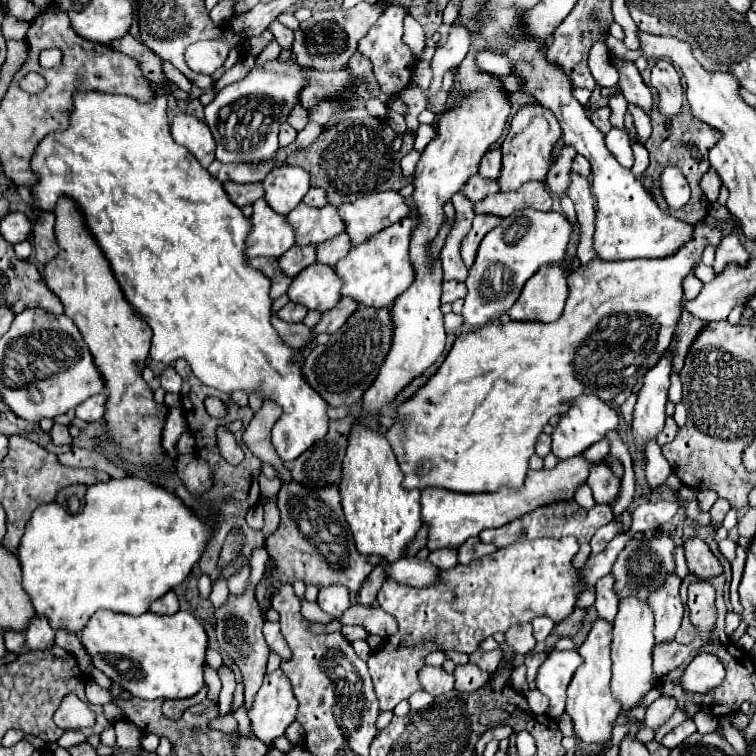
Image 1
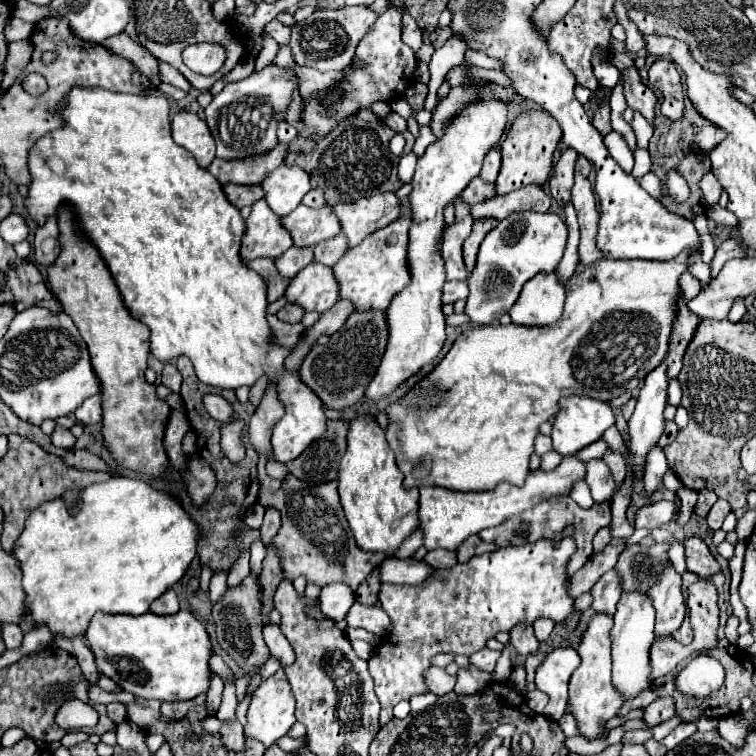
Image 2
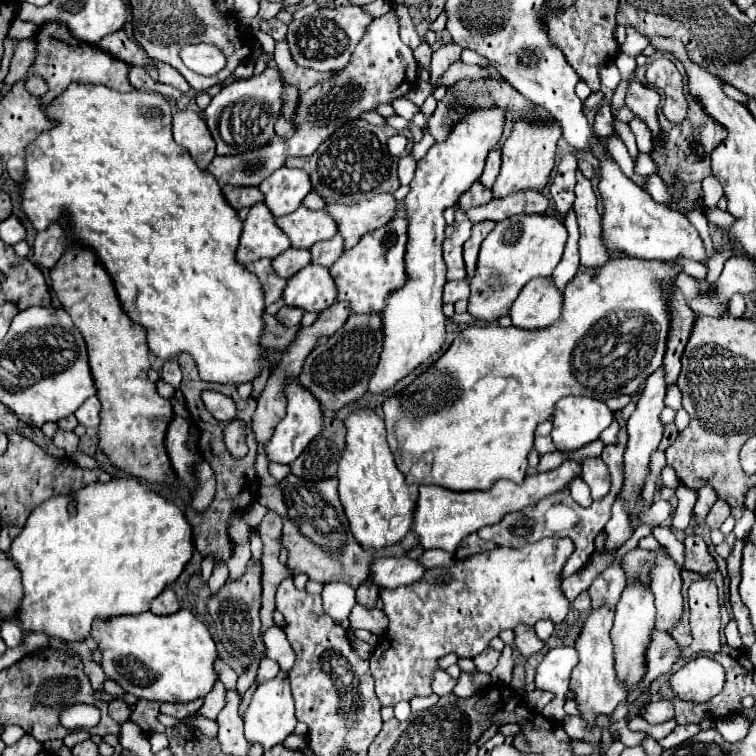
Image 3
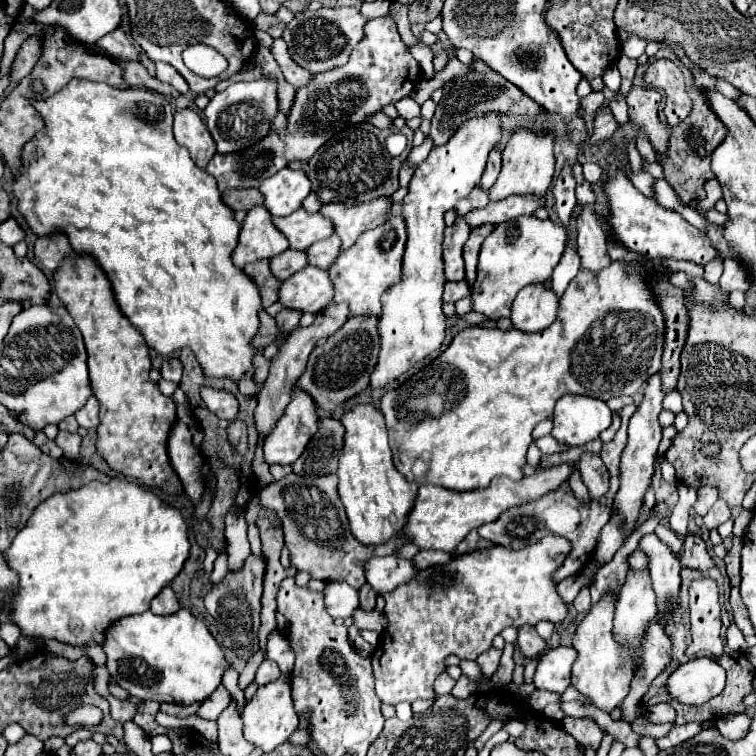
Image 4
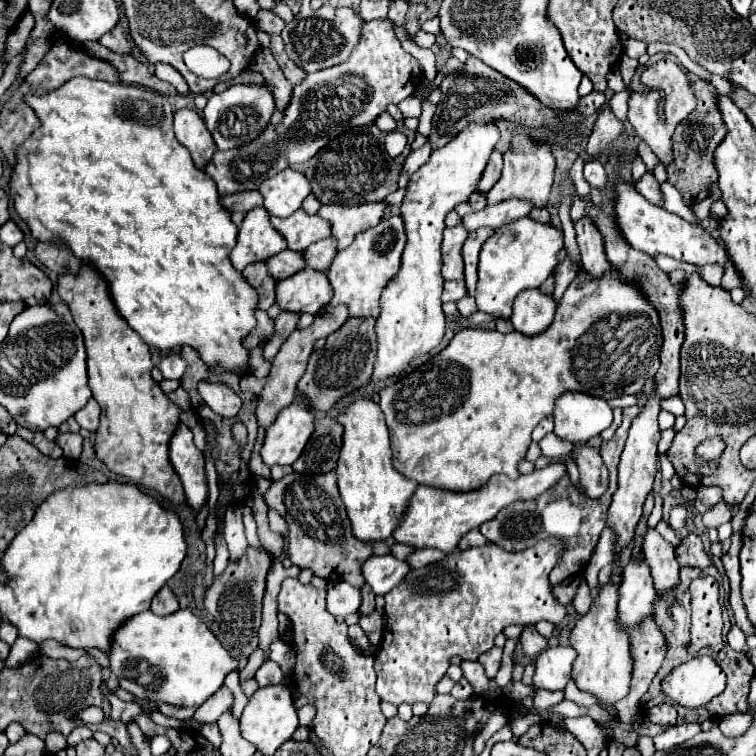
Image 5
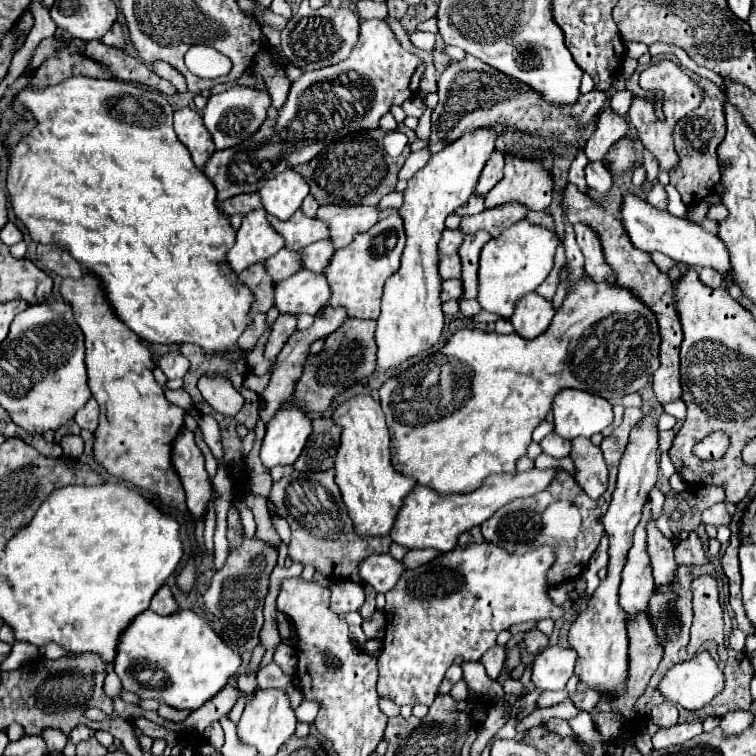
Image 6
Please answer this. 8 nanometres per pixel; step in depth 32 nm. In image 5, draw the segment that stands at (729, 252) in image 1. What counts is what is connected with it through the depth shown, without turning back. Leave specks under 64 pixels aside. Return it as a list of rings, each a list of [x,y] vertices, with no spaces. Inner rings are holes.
[[[702,266],[700,268],[700,278],[710,284],[710,286],[720,286],[720,278],[722,278],[722,272],[720,268],[712,268],[712,266]]]

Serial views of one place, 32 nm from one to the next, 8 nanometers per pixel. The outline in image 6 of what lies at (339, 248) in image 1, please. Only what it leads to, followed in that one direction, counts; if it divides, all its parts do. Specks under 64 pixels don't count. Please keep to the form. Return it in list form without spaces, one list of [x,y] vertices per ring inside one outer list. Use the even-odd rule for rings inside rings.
[[[330,240],[314,242],[308,248],[302,248],[300,250],[302,268],[306,268],[310,272],[322,272],[328,266],[332,254],[334,254],[334,248],[332,248],[332,242]]]

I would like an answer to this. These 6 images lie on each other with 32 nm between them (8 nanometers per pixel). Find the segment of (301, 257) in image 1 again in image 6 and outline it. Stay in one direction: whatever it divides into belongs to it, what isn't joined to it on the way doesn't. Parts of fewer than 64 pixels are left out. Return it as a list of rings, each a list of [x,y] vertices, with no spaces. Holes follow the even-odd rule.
[[[282,248],[278,254],[274,254],[272,258],[268,258],[264,262],[264,268],[268,272],[268,276],[272,278],[272,282],[280,282],[288,276],[292,276],[294,272],[298,272],[302,268],[298,252],[288,252],[286,248]]]

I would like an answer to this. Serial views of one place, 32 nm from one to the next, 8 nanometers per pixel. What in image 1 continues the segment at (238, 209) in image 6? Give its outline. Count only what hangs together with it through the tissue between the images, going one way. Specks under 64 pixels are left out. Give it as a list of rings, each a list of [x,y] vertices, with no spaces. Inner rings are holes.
[[[224,182],[224,190],[226,190],[228,198],[238,208],[242,208],[246,204],[254,204],[258,198],[264,196],[262,182],[256,182],[256,184],[232,184],[232,182]]]

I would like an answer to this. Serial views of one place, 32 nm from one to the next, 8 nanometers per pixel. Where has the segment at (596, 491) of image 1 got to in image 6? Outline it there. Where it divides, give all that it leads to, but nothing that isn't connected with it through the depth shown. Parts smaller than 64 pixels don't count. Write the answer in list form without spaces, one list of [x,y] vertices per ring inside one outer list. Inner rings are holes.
[[[588,438],[570,440],[572,450],[570,458],[576,468],[576,482],[590,498],[600,498],[608,486],[608,470],[598,446],[594,446]]]

